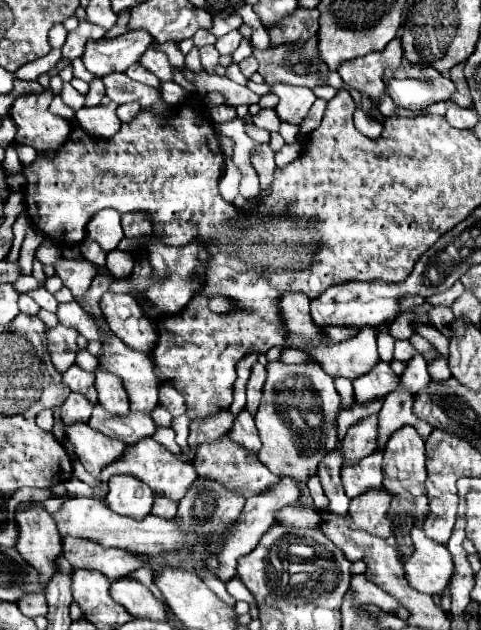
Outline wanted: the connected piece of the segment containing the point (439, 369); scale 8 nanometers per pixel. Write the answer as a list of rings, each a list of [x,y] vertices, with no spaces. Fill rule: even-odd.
[[[435,349],[435,359],[431,361],[431,363],[427,363],[427,371],[429,371],[429,375],[431,375],[431,379],[437,379],[437,381],[443,381],[443,379],[447,379],[447,377],[451,377],[451,373],[449,373],[449,367],[447,367],[447,359]]]

